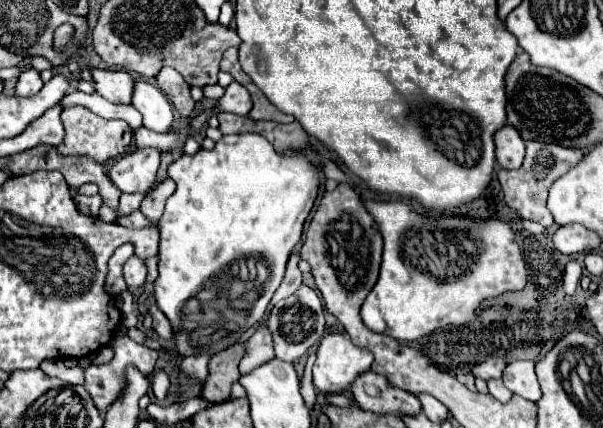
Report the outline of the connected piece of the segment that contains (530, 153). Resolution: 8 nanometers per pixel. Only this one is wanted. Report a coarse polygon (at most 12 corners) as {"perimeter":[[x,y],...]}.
{"perimeter":[[527,142],[517,170],[499,172],[507,206],[551,226],[547,190],[585,150]]}

